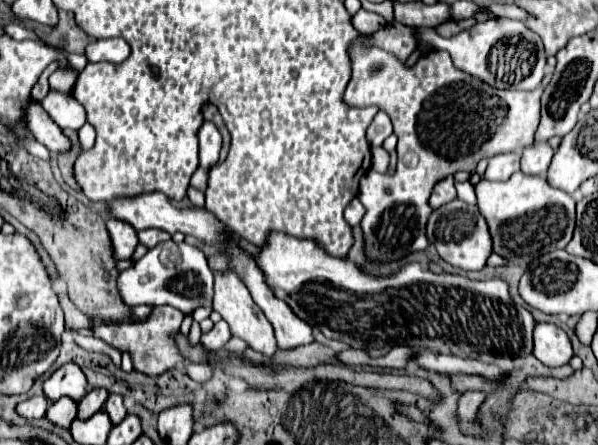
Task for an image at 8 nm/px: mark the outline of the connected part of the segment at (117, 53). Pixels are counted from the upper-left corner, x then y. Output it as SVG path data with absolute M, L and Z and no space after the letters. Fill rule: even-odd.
M108 38L108 40L96 40L86 48L88 62L124 62L130 54L128 42L122 38Z

